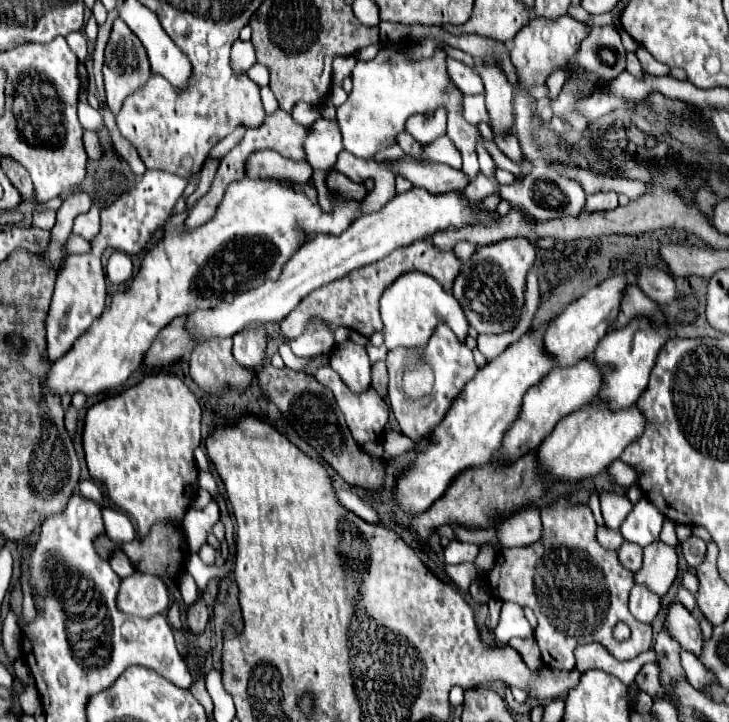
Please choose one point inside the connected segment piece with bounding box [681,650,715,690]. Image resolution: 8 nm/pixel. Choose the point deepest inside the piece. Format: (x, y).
(696, 676)

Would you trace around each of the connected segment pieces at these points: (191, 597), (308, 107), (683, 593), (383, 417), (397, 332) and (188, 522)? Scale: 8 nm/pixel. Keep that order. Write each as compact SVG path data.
M186 575L180 582L179 591L187 607L195 603L199 597L197 585L190 575Z
M295 104L293 110L291 110L291 116L297 120L297 124L303 124L303 126L311 126L315 120L321 118L319 110L313 106L313 104Z
M679 586L677 600L679 600L679 602L681 602L689 612L695 612L695 608L697 608L697 600L695 600L695 596L693 596L689 590L685 590L683 586Z
M331 366L321 368L315 374L315 378L333 392L333 398L337 400L337 406L345 414L347 428L351 430L353 440L357 444L381 438L381 432L389 418L389 406L373 388L369 388L361 396L351 394Z
M405 272L401 274L383 294L381 294L381 320L385 324L385 346L389 350L405 346L405 348L423 348L433 328L441 322L449 324L449 328L457 334L461 342L465 342L467 336L467 318L459 306L459 302L437 284L435 278L421 272Z
M211 500L205 508L191 508L183 518L183 530L191 552L197 552L203 544L207 544L207 532L211 532L213 524L219 520L219 506Z

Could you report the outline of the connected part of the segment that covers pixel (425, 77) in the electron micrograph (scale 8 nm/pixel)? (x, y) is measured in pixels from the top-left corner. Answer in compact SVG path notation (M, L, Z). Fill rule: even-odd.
M381 44L379 54L369 60L369 62L357 62L351 78L353 78L353 90L343 106L337 108L337 122L343 134L343 144L345 150L351 152L357 158L369 160L375 152L395 144L395 136L405 130L405 122L409 116L419 114L419 112L435 112L437 108L447 108L449 112L449 122L447 122L447 136L453 140L453 144L461 150L463 154L463 172L469 176L469 182L475 182L479 174L479 162L475 154L475 142L485 144L489 150L491 158L501 164L503 170L511 172L515 180L525 178L531 172L531 164L527 158L521 160L521 164L515 164L509 160L497 144L491 140L485 140L477 126L467 124L461 116L461 100L463 94L449 82L445 74L445 52L439 50L431 60L423 62L411 62L407 56L407 46L405 44ZM415 108L415 112L413 112Z

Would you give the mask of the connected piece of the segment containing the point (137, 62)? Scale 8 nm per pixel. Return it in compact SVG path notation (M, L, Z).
M121 18L115 20L113 32L111 32L111 38L109 38L109 44L105 48L103 76L105 76L107 106L109 106L109 110L113 114L119 114L125 98L131 96L133 92L137 92L137 88L145 86L145 82L151 76L151 72L149 72L149 60L147 60L147 54L145 54L143 44L137 40L137 36L133 36L133 32L129 30L129 26Z

